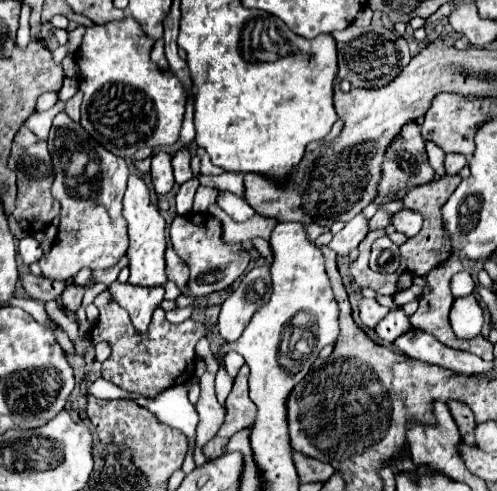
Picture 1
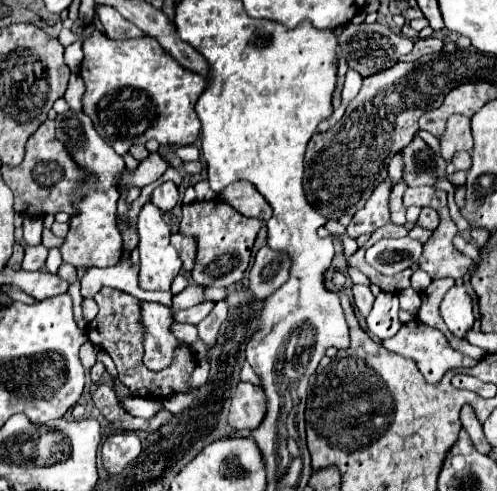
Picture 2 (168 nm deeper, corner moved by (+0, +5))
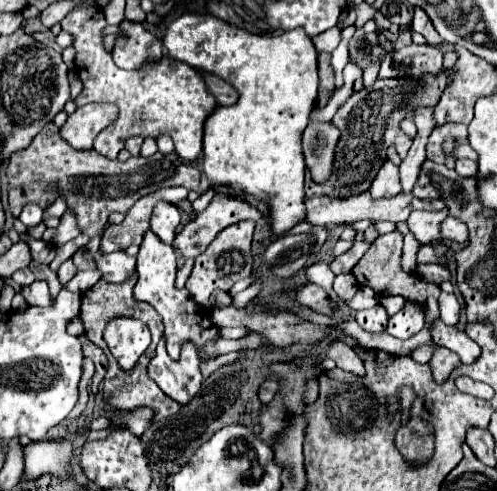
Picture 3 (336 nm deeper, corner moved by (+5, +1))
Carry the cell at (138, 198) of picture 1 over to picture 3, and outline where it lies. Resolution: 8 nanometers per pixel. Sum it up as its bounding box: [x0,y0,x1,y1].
[133,229,219,359]

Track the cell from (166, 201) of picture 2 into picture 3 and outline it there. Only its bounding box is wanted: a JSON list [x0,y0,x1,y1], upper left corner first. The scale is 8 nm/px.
[151,201,181,245]

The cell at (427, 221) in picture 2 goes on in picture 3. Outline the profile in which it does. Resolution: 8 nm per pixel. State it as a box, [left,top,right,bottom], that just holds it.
[441,217,467,243]

